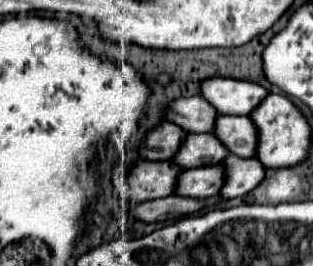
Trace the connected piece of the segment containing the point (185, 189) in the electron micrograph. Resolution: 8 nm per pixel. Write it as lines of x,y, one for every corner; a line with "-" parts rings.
222,165
216,167
196,167
178,173
174,195
208,199
214,197
222,187

